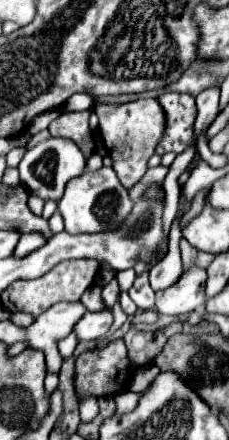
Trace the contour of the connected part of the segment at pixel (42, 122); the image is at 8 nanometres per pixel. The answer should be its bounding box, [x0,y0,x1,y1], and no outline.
[30,109,60,135]

